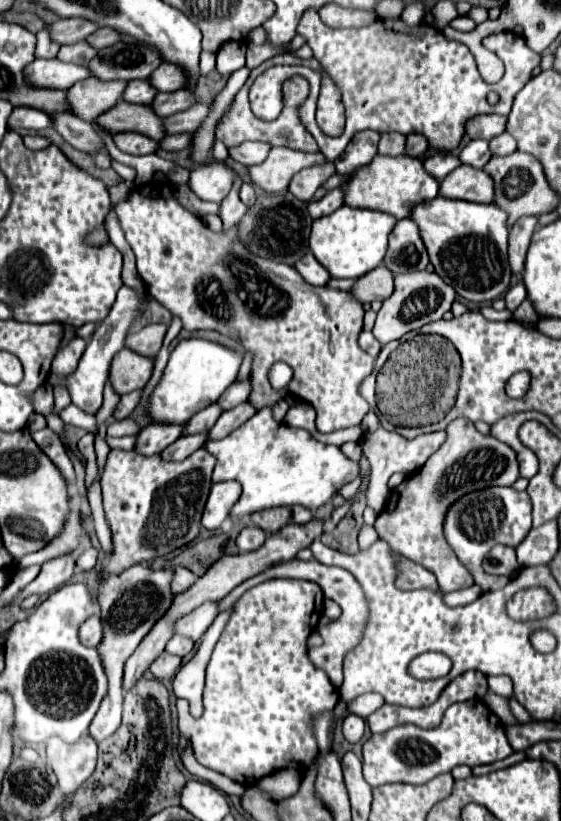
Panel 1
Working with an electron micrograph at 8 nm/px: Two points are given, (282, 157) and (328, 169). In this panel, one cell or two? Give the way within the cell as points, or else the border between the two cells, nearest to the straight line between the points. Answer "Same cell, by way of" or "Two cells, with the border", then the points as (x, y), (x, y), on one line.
Two cells, with the border (287, 191), (290, 180), (300, 170), (314, 166), (314, 164), (327, 163), (327, 161)

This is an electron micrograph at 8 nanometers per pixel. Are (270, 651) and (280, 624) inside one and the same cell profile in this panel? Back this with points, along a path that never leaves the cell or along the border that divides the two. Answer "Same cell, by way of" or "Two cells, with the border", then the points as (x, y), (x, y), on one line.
Same cell, by way of (275, 639)

